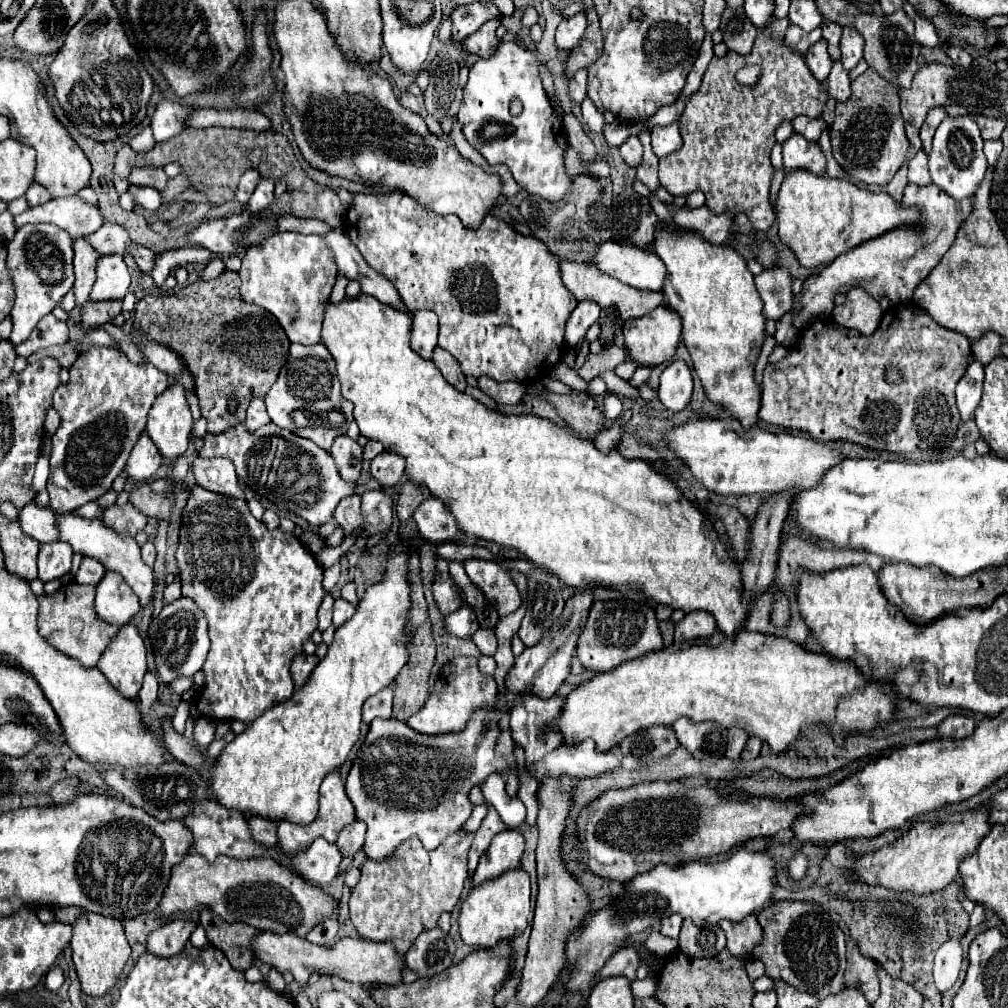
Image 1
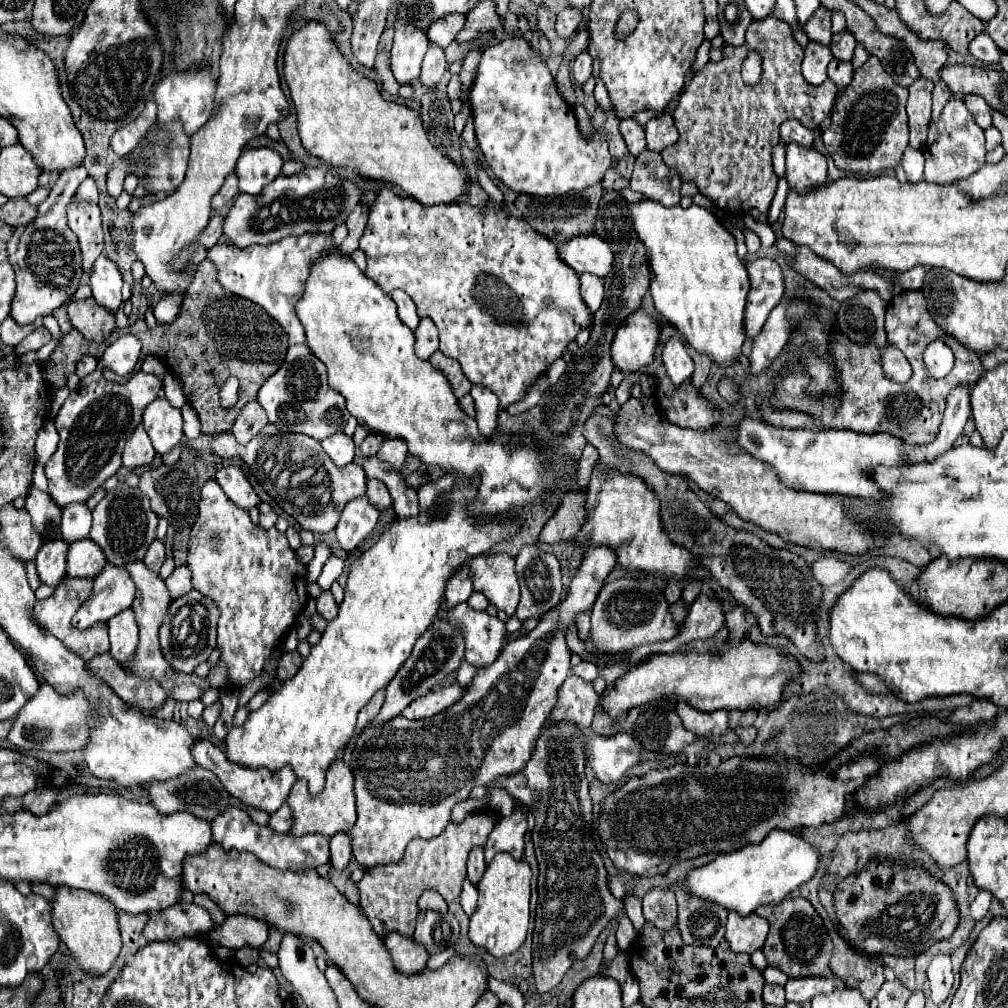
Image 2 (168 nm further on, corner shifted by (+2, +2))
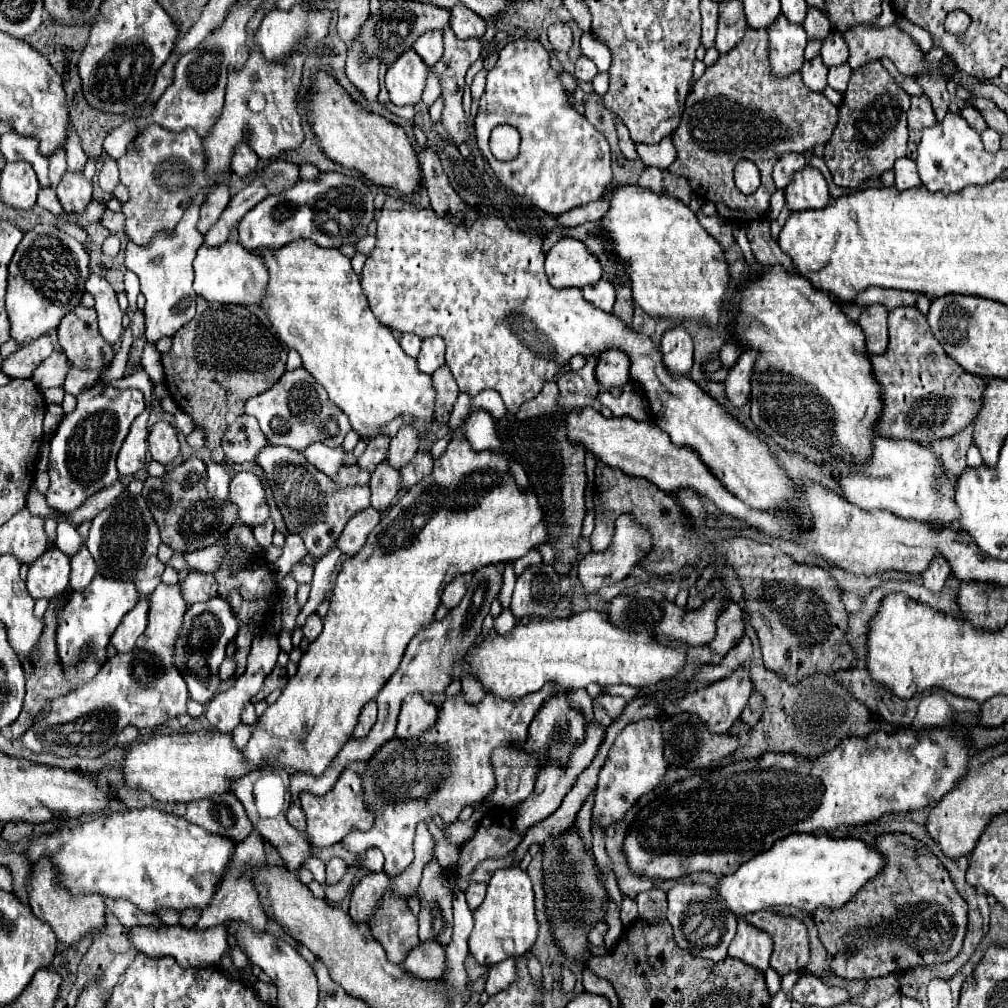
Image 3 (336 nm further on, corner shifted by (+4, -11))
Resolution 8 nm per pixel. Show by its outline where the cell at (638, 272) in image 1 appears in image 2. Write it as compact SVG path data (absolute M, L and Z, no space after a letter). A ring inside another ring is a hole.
M596 234L574 236L572 240L558 246L558 254L578 274L590 272L600 278L606 278L614 262L608 244L604 244L604 240L600 240Z

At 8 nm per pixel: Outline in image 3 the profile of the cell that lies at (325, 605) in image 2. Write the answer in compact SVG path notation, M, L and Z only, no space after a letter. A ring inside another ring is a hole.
M312 613L304 625L304 637L308 641L314 641L320 633L322 633L322 617L318 613Z

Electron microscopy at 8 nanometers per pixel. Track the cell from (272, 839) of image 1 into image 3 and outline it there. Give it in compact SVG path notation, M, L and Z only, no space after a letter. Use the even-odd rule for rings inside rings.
M290 805L288 809L288 823L298 829L298 831L304 831L306 829L306 819L304 819L304 813L298 805Z

